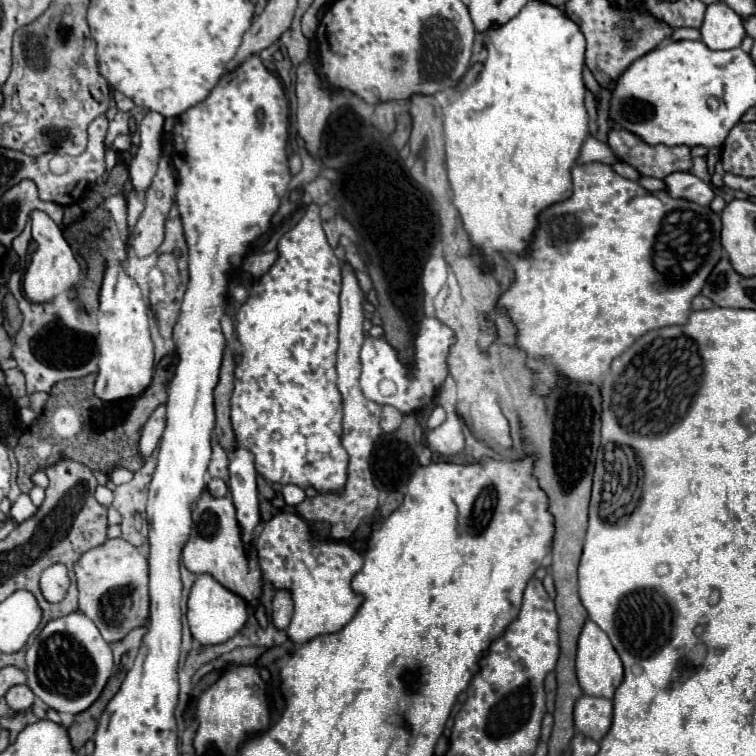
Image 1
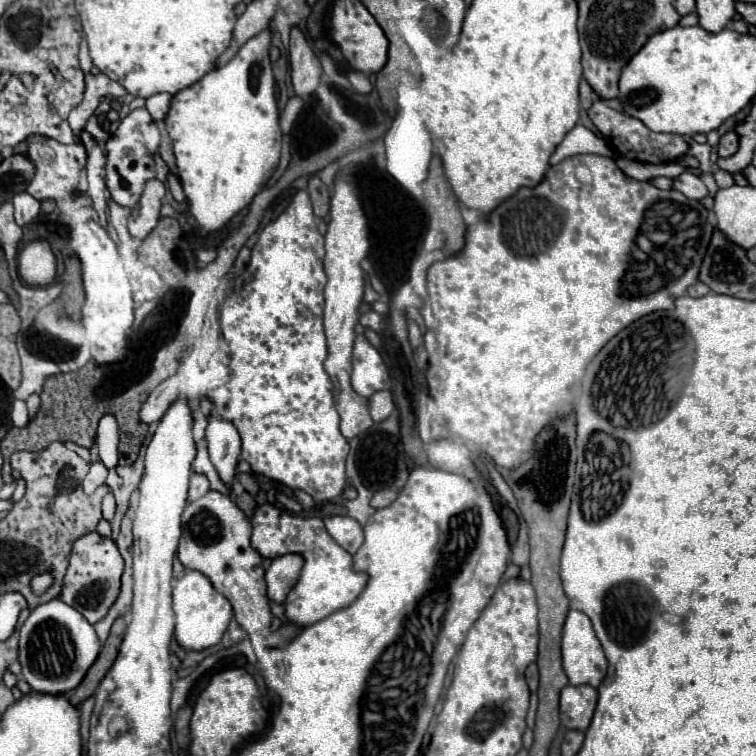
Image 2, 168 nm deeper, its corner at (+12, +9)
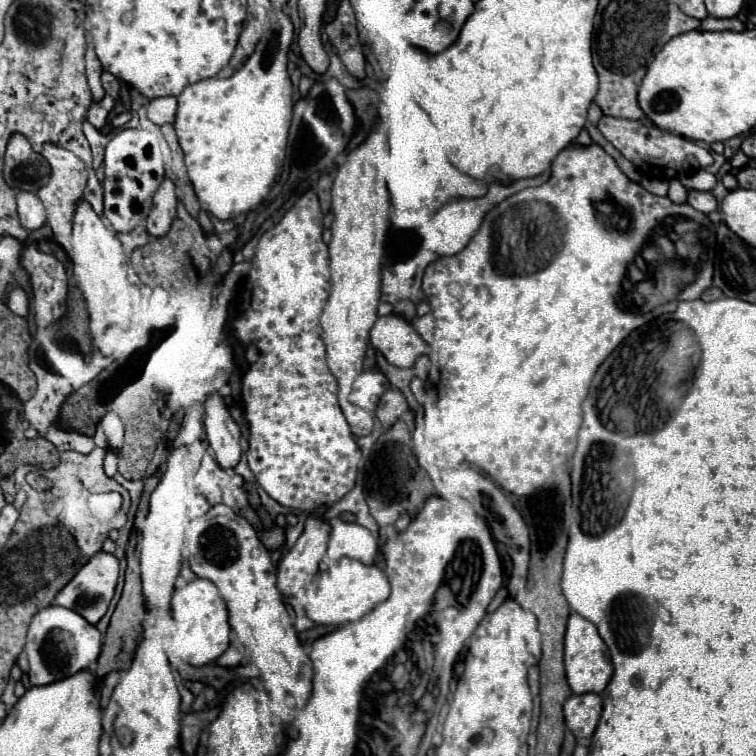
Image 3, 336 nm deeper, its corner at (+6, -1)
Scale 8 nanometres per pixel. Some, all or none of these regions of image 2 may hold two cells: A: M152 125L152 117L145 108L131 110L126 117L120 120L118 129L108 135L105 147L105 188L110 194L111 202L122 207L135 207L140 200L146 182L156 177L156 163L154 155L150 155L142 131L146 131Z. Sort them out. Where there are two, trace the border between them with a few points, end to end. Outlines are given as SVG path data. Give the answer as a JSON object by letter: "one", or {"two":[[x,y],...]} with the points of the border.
{"A":"one"}

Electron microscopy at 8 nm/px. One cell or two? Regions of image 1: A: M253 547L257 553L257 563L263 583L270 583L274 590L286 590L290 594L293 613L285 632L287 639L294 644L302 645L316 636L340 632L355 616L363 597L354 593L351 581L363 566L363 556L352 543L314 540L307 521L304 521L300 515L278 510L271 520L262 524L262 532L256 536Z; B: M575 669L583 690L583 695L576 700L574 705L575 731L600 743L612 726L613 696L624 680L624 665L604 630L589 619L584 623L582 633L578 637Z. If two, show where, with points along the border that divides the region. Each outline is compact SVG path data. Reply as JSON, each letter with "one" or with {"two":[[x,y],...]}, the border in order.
{"A":"one","B":{"two":[[583,695],[587,694],[612,699]]}}

